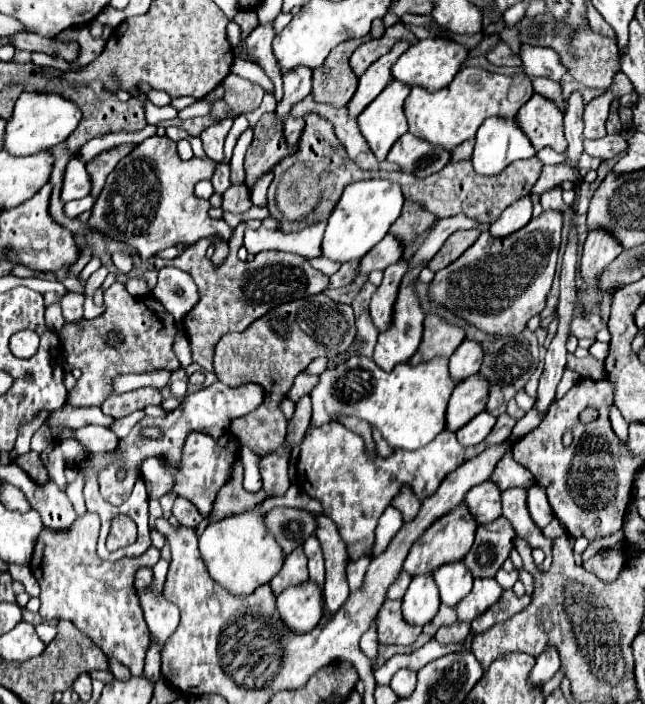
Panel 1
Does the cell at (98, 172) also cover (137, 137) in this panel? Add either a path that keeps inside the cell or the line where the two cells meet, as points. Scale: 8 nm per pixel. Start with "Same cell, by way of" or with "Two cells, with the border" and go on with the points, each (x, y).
Two cells, with the border (86, 164), (88, 161), (92, 161), (96, 155), (110, 151), (114, 147), (119, 147), (126, 143), (137, 145)

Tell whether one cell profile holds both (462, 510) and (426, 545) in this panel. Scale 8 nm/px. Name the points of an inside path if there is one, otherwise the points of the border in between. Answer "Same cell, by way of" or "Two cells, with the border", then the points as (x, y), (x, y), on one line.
Same cell, by way of (450, 528), (442, 540)

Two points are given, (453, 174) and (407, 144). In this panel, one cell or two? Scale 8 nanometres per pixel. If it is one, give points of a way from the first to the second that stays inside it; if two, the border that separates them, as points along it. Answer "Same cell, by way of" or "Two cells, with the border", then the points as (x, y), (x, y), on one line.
Two cells, with the border (400, 171), (418, 176), (419, 178), (426, 178), (439, 173), (451, 162)

